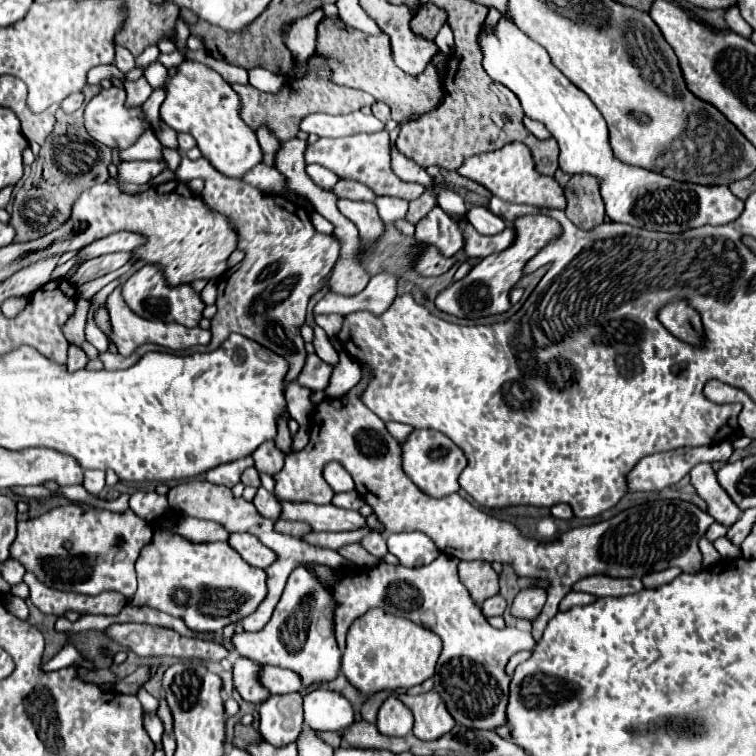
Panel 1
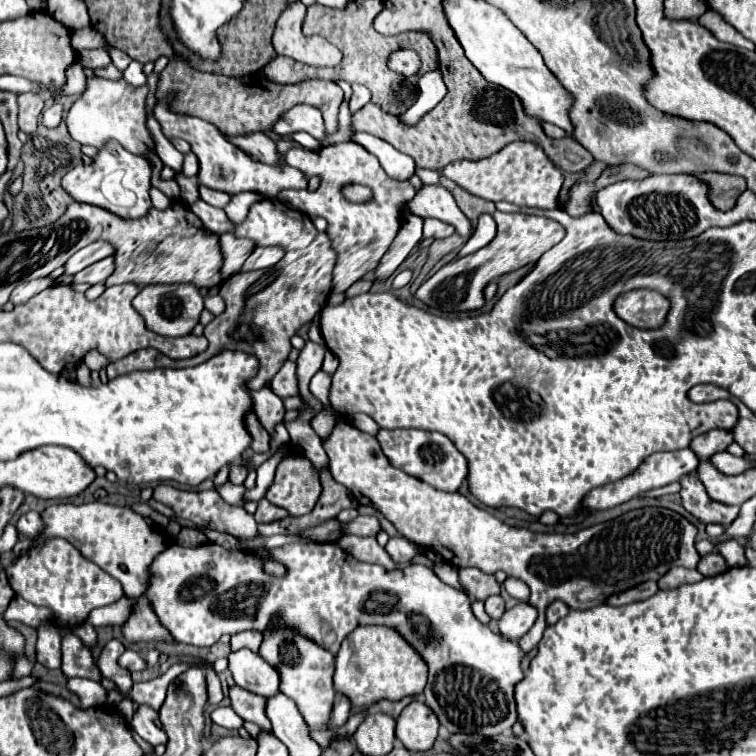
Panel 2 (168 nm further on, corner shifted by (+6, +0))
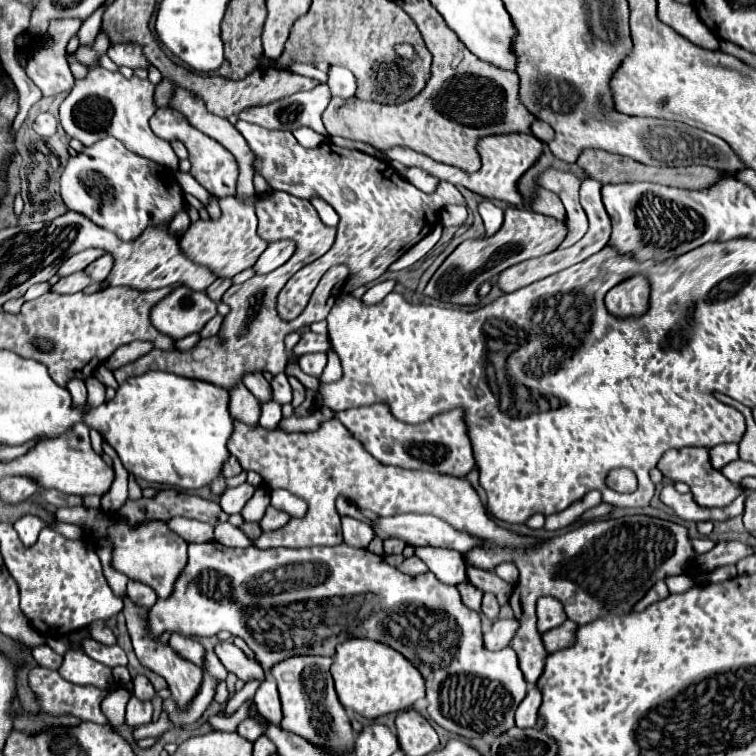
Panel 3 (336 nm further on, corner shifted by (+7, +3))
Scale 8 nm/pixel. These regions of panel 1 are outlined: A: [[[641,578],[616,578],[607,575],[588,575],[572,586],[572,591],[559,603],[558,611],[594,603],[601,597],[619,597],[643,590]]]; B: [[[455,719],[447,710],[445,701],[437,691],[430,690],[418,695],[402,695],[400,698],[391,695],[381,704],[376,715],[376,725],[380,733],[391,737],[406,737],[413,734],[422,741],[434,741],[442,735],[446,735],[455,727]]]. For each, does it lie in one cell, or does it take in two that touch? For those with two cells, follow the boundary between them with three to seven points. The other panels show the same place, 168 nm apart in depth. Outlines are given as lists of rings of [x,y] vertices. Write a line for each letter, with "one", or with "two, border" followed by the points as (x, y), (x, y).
A: two, border (572, 591), (590, 592), (598, 597)
B: two, border (400, 697), (400, 700), (413, 715), (412, 733)

